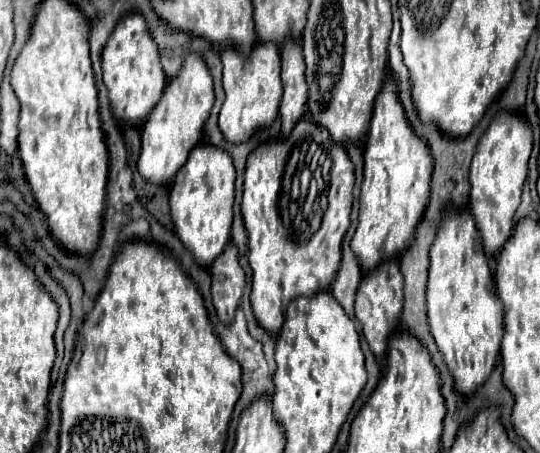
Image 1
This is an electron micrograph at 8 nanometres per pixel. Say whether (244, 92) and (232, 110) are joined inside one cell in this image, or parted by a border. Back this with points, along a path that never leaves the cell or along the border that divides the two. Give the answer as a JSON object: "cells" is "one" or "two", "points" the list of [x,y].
{"cells":"one","points":[[239,101]]}

